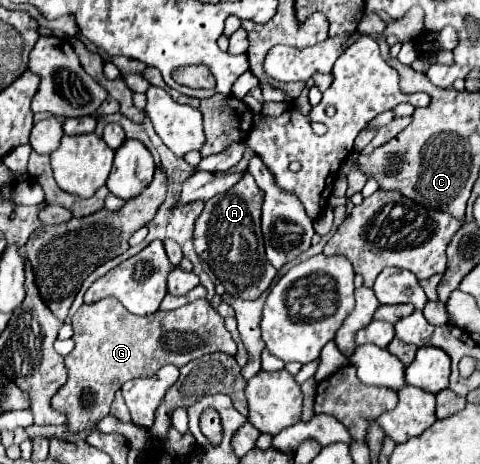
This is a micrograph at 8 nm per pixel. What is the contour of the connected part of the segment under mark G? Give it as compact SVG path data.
M105 297L95 303L83 303L79 311L73 315L73 341L75 349L65 357L65 365L69 369L69 379L67 383L57 391L57 395L51 399L51 405L67 413L69 423L67 427L71 431L81 431L81 429L91 429L95 427L103 417L107 417L111 401L115 397L115 391L121 389L121 385L131 379L131 377L147 377L161 369L163 365L185 365L197 357L203 357L205 353L227 353L227 355L237 355L237 343L231 339L231 333L225 329L225 319L205 301L199 299L195 303L189 303L185 307L179 307L175 311L155 311L151 315L133 315L129 313L119 299L115 297Z

